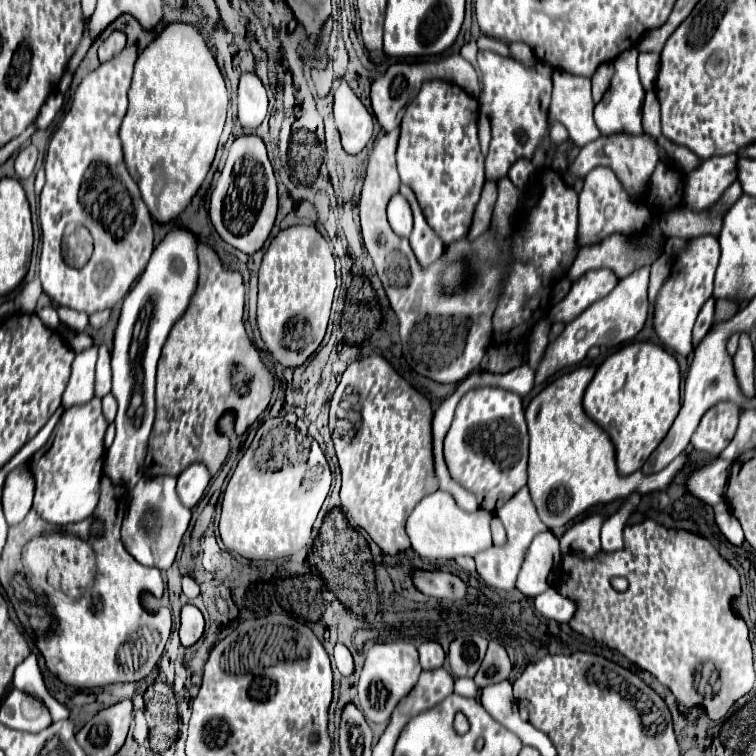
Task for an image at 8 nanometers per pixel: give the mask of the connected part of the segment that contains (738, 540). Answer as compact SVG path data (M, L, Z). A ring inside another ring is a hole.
M730 519L730 521L716 521L720 533L736 547L740 547L744 543L744 533L742 533L742 527L736 519Z

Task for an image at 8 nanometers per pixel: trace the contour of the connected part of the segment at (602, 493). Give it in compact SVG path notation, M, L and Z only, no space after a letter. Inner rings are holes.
M584 365L578 367L558 379L554 379L548 387L544 387L526 407L526 423L528 423L528 433L530 433L530 459L528 459L528 489L530 489L530 497L538 509L538 515L542 519L542 523L548 529L554 527L564 527L568 521L572 521L574 517L578 517L580 513L584 513L586 509L598 505L598 503L610 503L614 499L626 499L632 493L640 493L646 495L653 491L660 491L664 487L670 485L672 477L682 469L682 465L688 461L686 455L676 457L666 469L662 469L660 473L654 475L642 475L640 471L628 477L622 477L616 469L616 461L614 461L614 445L608 439L608 433L598 427L582 409L582 395L584 389L588 387L588 383L594 377L594 367L592 365Z

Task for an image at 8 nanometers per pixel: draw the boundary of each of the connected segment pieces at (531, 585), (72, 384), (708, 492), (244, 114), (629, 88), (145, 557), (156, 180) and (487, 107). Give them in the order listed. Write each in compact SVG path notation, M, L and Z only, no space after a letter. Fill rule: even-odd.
M538 533L526 551L526 559L518 573L516 589L526 597L536 597L554 584L553 574L562 555L554 533Z
M92 345L76 353L72 363L72 375L62 395L62 407L68 409L72 405L84 405L94 397L94 365L96 365L98 347Z
M718 457L718 459L712 459L710 463L694 469L686 477L684 485L690 495L694 495L702 503L714 507L716 503L720 503L724 499L728 475L730 475L730 461Z
M244 73L238 85L238 119L242 127L256 129L268 109L268 97L262 81L256 73Z
M636 49L624 51L614 61L614 79L610 89L604 93L602 101L594 107L594 119L602 135L614 135L614 133L628 133L628 135L642 135L642 101L644 101L644 87L640 83L638 71L636 71Z
M160 475L160 477L150 477L150 479L140 479L136 483L136 487L132 489L132 501L130 507L124 515L122 521L122 543L126 547L126 551L142 565L146 567L156 567L160 571L166 571L174 559L176 559L176 551L180 547L182 535L186 533L190 523L190 509L184 507L176 495L176 477L168 477L168 475ZM148 509L156 509L160 513L158 517L158 525L156 525L156 537L146 539L146 533L142 531L142 515Z
M170 23L134 65L130 105L120 127L124 161L160 225L174 221L206 179L226 121L228 91L212 51L190 23ZM155 190L162 190L154 195Z
M478 51L476 69L482 79L482 95L478 97L480 111L488 115L492 125L492 141L486 157L486 179L502 179L516 159L532 159L534 151L542 147L546 153L550 151L548 137L548 105L552 93L552 67L548 63L536 63L536 67L524 67L514 59L502 57L494 51ZM484 73L500 73L500 75L484 75ZM516 131L524 131L528 141L524 145L518 143Z

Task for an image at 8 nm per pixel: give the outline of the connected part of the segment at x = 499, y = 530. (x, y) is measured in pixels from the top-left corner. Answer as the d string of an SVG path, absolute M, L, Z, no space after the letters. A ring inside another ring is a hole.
M498 517L491 521L491 533L494 545L503 545L506 542L506 531Z

